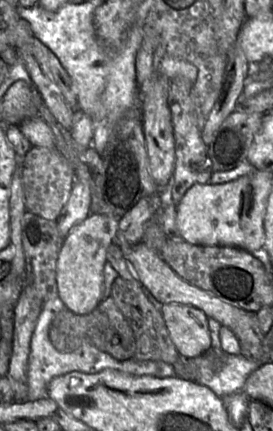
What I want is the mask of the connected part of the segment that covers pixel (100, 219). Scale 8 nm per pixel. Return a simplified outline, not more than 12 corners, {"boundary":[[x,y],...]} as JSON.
{"boundary":[[91,213],[63,240],[57,294],[77,315],[103,300],[119,219]]}

